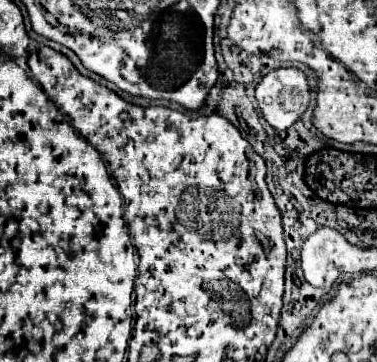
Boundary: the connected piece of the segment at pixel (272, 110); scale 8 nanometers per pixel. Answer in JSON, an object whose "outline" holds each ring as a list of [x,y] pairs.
{"outline":[[[298,68],[272,70],[256,86],[256,100],[266,122],[274,130],[286,130],[308,108],[308,80]]]}

